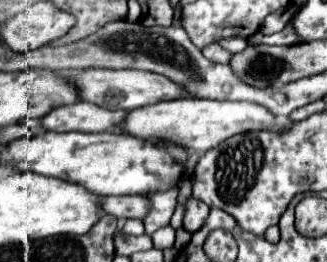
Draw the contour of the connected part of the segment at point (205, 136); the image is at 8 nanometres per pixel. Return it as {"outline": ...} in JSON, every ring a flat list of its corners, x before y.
{"outline":[[179,98,179,100,169,100,163,104,149,104,147,108,135,108,131,112,127,112,127,120,123,120,123,124,119,124,119,130,125,134,131,134,135,138,143,138,143,140,165,140,165,142,173,142,181,148,185,148,187,160,183,176,181,176,181,190,179,190,179,200,177,200,177,208,175,214,171,218,171,226,177,230,183,226,181,218,183,218,183,202,191,196,191,168,195,166,195,162,199,160,199,156,203,152,207,152,209,148,219,146,223,140,227,140,233,134,239,132,247,132,247,130,273,130,273,132,283,132,291,126,289,120,283,118,275,118,267,108,257,106,257,104,249,104,249,102,217,102,217,100,205,100,205,98]]}

